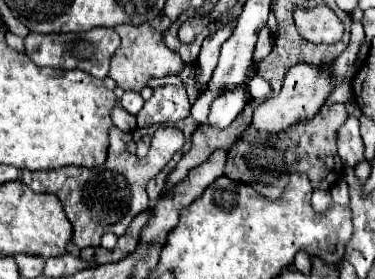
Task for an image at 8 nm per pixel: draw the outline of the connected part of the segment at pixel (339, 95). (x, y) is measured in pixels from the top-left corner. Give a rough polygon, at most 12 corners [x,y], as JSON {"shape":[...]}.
{"shape":[[338,85],[325,105],[345,103],[353,97],[350,85]]}

